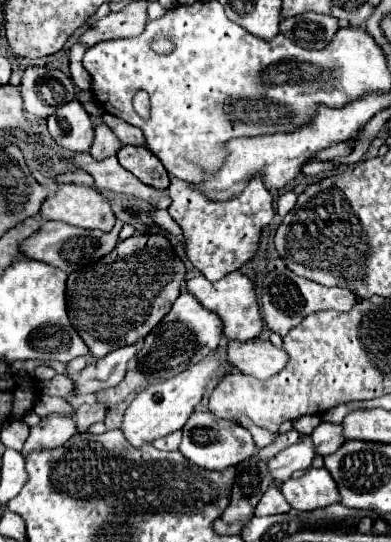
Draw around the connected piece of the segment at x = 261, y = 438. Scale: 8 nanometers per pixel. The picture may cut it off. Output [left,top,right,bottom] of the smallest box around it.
[246,422,278,448]

